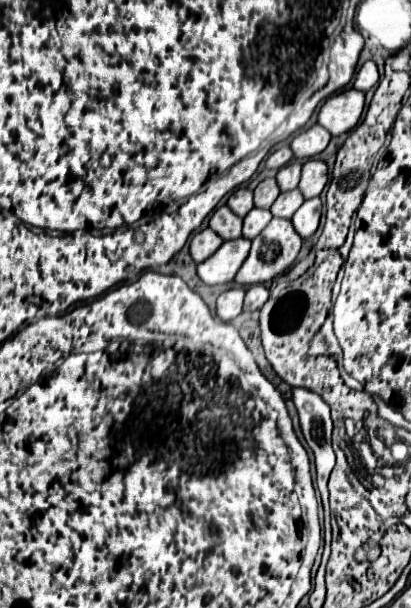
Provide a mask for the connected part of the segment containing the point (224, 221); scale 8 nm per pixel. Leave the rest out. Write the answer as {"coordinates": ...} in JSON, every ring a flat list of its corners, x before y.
{"coordinates":[[220,206,210,218,210,228,216,230,216,234,220,234,224,240,234,240,242,236,242,218,236,216,228,206]]}

